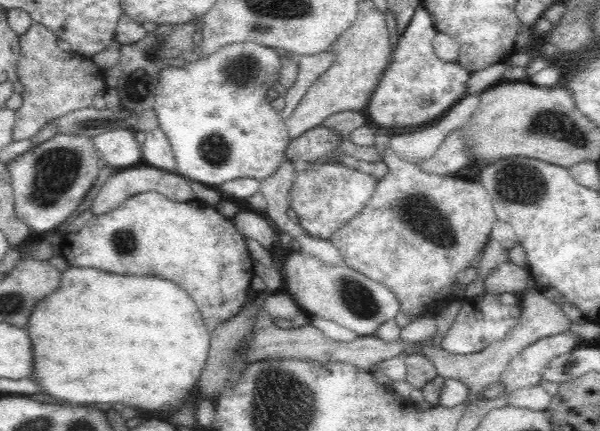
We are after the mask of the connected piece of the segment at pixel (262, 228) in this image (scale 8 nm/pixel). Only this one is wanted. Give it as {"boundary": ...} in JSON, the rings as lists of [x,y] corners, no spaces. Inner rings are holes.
{"boundary":[[[237,212],[233,216],[238,232],[257,240],[264,248],[273,250],[278,241],[275,226],[259,212]]]}

